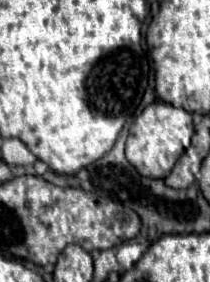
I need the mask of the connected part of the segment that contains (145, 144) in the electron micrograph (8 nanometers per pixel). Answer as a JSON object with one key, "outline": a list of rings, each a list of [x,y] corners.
{"outline":[[[153,101],[145,111],[135,119],[129,129],[129,137],[125,143],[125,155],[129,163],[143,175],[153,179],[165,179],[177,159],[183,155],[185,147],[181,139],[191,139],[193,135],[193,119],[185,109],[177,109],[165,101]]]}

